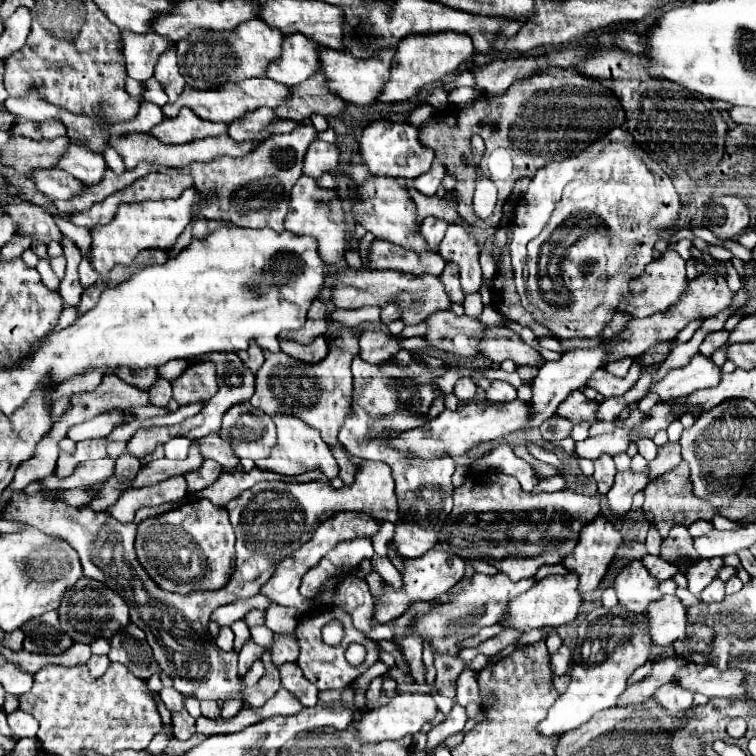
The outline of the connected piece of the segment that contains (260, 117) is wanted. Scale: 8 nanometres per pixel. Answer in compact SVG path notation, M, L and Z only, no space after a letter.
M256 109L254 113L248 113L248 117L242 117L242 121L230 123L228 135L236 141L254 141L276 119L278 117L276 117L274 109Z

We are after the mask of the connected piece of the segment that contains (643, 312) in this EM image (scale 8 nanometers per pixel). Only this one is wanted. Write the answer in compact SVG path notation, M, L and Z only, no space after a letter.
M670 247L660 259L652 261L646 267L646 273L642 277L638 277L638 281L632 285L632 297L626 299L618 309L628 311L634 317L648 317L648 315L654 315L658 311L666 311L670 305L680 301L682 293L686 291L686 285L688 285L686 261L674 251L674 247Z

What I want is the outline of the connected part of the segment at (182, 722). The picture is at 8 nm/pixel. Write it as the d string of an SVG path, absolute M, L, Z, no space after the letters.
M186 708L178 713L172 713L172 723L174 723L174 737L178 737L180 741L186 741L196 733L196 719Z

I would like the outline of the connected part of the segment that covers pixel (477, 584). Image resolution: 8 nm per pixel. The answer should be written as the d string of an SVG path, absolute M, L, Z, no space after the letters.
M498 571L496 575L484 575L484 573L474 573L472 575L472 583L462 589L458 595L454 597L444 597L444 601L440 605L432 605L430 613L424 615L424 619L416 619L416 631L428 639L438 651L454 655L458 651L456 643L462 639L468 639L472 635L476 635L482 627L486 625L494 625L500 623L502 617L506 617L508 613L508 603L528 591L530 587L534 587L538 583L536 577L528 577L528 579L520 579L518 583L512 581L506 573Z

